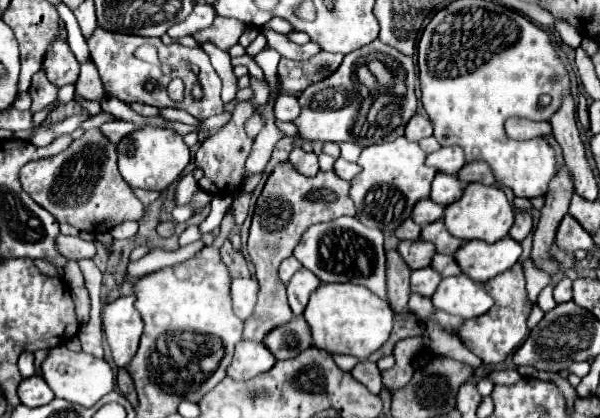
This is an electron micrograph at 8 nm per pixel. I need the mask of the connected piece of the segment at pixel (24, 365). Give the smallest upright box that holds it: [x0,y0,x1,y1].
[19,352,35,378]

